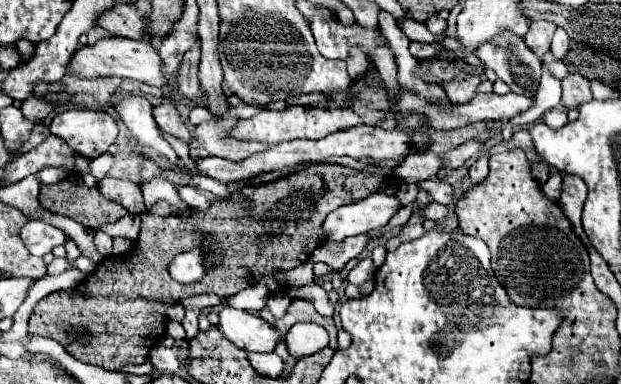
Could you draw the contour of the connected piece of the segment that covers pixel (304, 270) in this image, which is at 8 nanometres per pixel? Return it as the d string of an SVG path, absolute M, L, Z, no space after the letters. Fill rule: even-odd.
M307 261L303 267L293 269L293 273L287 275L287 281L291 281L293 287L297 287L297 285L301 287L301 285L309 285L309 283L313 283L313 263Z

